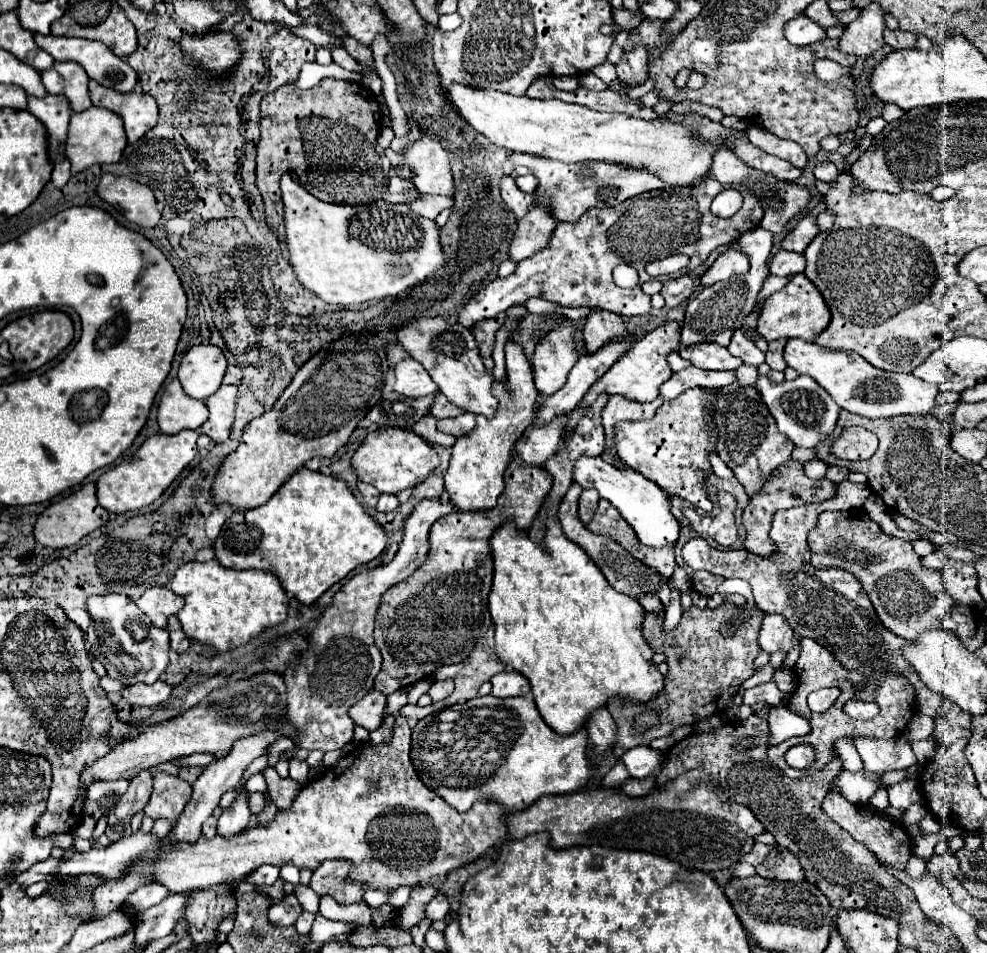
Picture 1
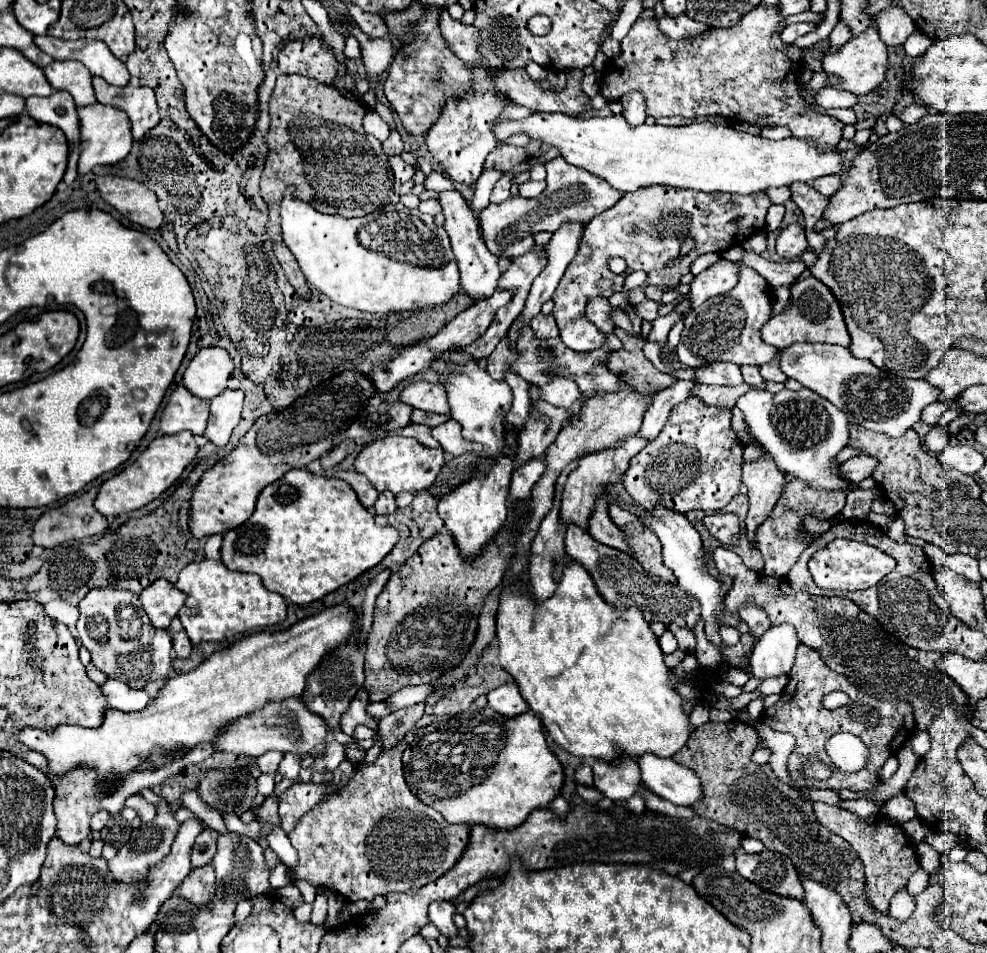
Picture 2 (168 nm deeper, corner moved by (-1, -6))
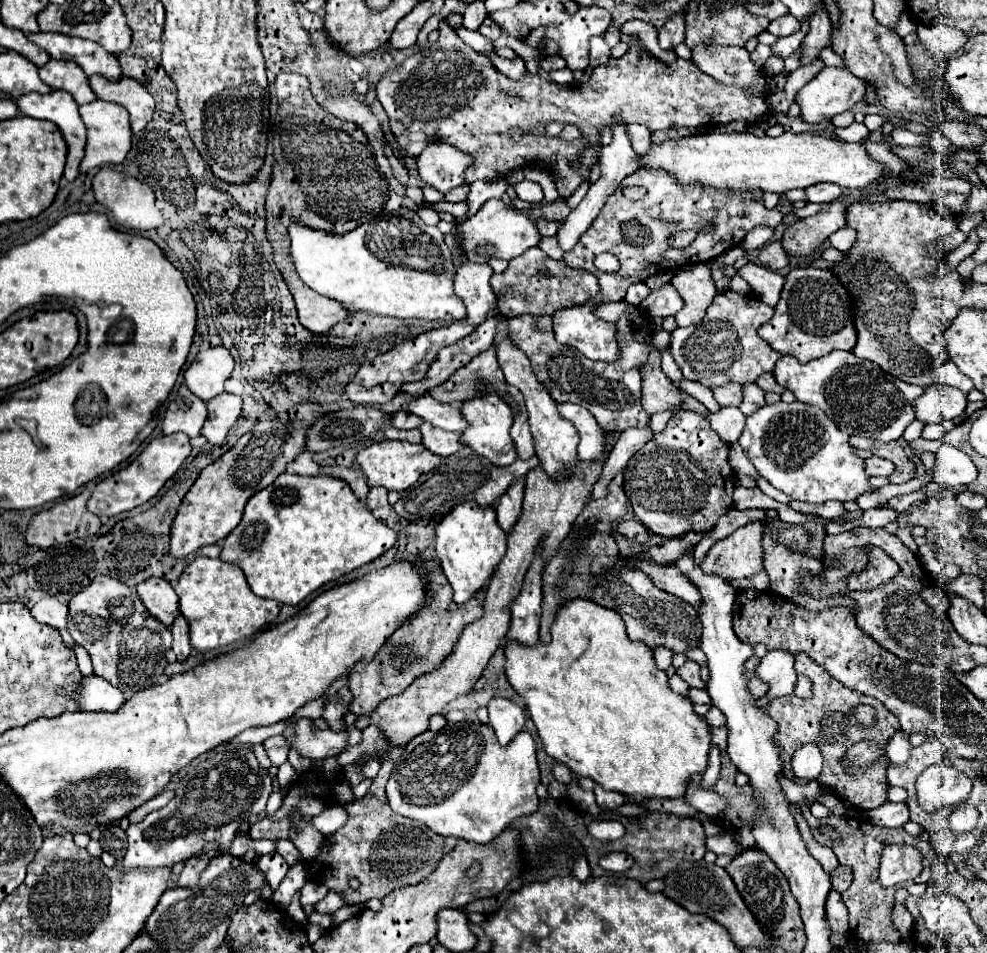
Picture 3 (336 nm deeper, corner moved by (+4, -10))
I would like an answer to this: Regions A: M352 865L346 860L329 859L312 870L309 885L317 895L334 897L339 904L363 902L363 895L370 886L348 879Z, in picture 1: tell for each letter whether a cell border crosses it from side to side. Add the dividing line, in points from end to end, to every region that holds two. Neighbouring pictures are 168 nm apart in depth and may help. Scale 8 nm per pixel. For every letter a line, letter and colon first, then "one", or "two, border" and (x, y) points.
A: one

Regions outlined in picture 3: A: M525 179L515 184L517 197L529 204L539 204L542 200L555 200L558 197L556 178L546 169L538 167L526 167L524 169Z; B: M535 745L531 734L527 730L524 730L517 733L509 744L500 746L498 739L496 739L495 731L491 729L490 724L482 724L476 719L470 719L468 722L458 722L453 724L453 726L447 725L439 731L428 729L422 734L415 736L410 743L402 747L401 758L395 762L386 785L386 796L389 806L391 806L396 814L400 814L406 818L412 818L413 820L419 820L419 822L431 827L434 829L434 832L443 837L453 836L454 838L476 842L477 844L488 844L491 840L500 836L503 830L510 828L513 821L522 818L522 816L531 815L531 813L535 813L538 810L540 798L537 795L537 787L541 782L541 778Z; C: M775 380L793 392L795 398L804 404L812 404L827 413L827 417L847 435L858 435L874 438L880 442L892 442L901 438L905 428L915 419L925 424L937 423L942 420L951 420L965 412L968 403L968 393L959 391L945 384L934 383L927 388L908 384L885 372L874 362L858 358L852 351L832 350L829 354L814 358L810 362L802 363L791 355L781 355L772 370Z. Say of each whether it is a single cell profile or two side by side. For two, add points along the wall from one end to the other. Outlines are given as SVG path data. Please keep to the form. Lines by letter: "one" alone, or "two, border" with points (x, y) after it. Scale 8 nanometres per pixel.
A: two, border (525, 179), (535, 181), (542, 188), (544, 198)
B: one
C: two, border (924, 389), (913, 403), (916, 418)

